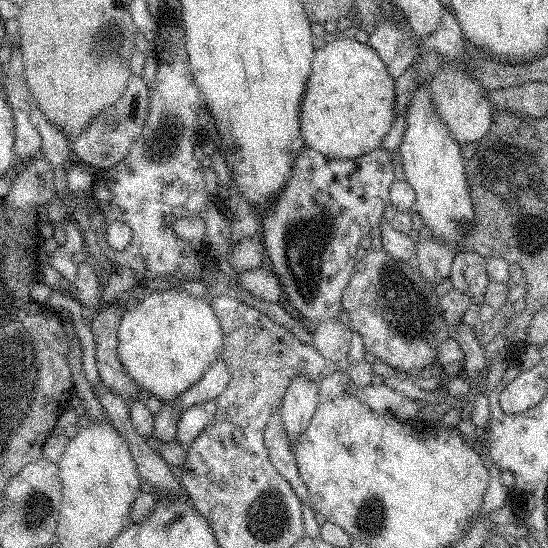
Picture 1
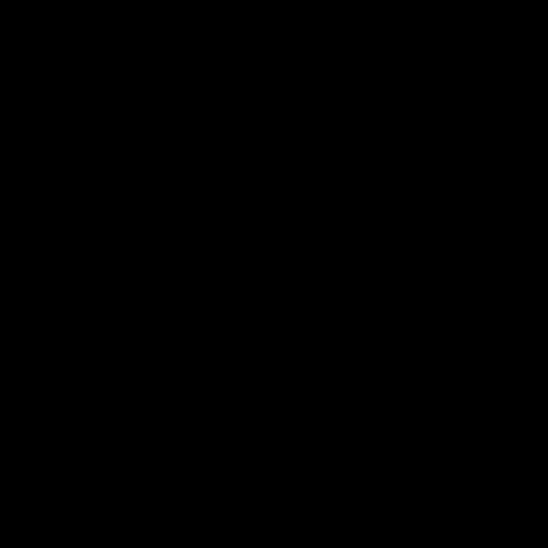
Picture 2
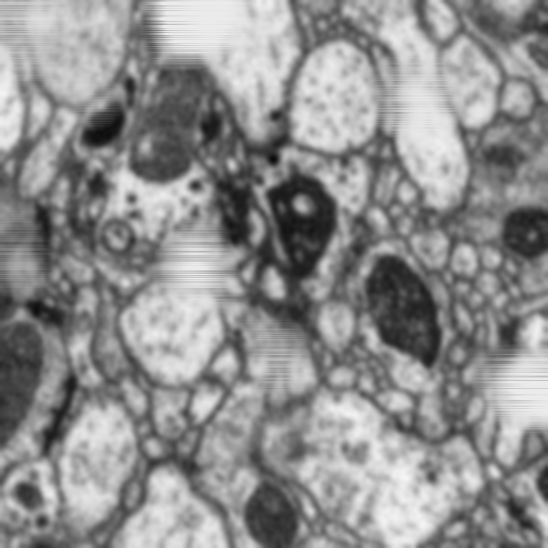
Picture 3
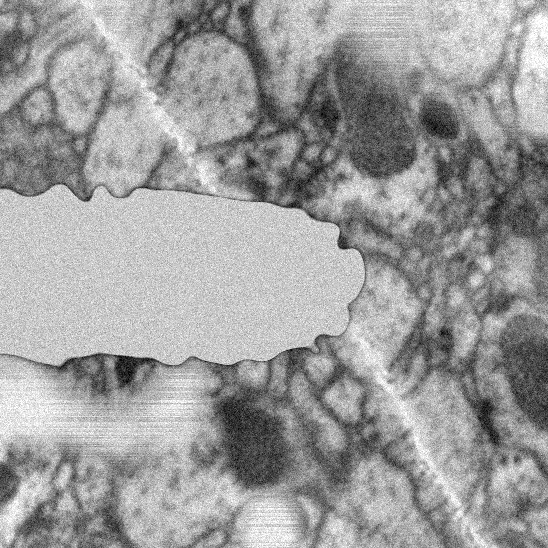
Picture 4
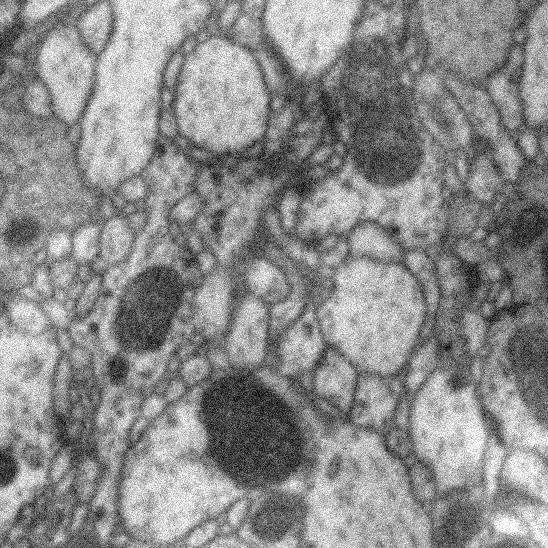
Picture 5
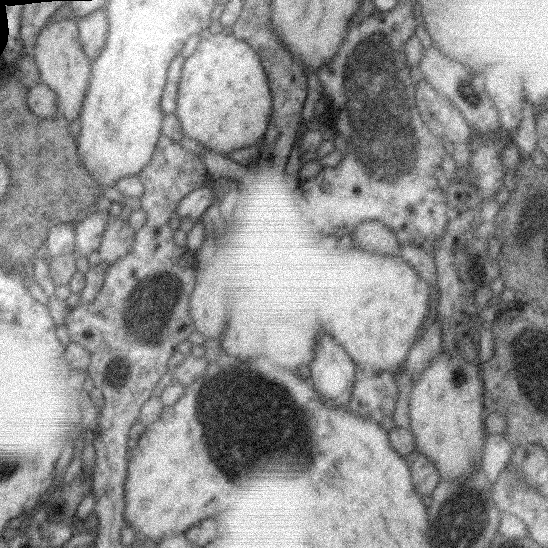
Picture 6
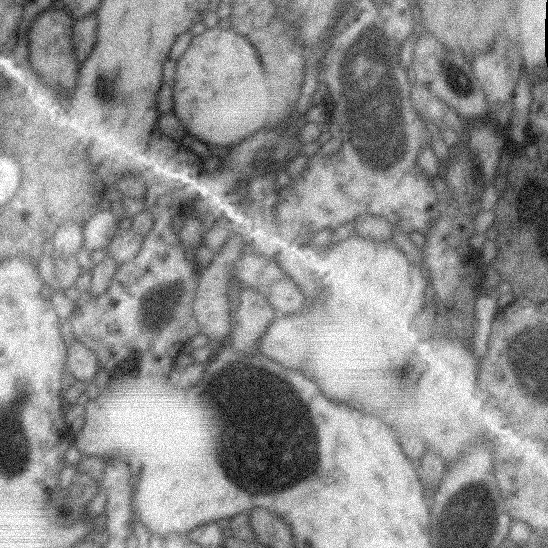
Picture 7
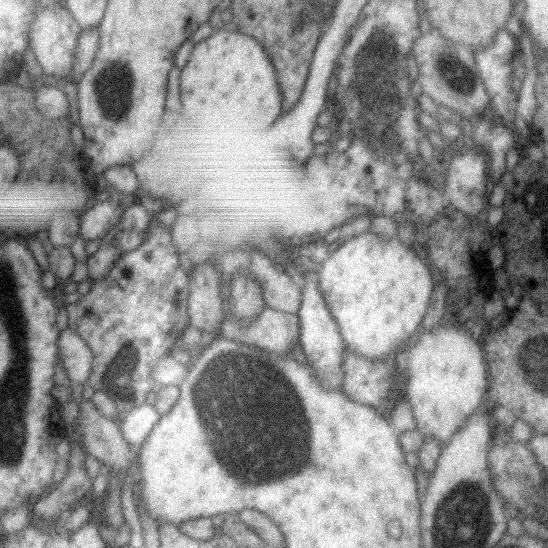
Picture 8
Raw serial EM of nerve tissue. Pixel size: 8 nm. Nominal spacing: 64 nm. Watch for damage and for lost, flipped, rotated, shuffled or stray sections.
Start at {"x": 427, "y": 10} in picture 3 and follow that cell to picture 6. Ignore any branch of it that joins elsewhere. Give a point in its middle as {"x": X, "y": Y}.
{"x": 92, "y": 31}

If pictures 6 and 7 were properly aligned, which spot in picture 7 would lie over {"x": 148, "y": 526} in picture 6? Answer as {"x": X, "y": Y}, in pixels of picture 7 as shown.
{"x": 154, "y": 530}

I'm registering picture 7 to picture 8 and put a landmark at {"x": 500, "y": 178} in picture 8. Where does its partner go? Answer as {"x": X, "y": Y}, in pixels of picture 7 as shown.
{"x": 494, "y": 174}

